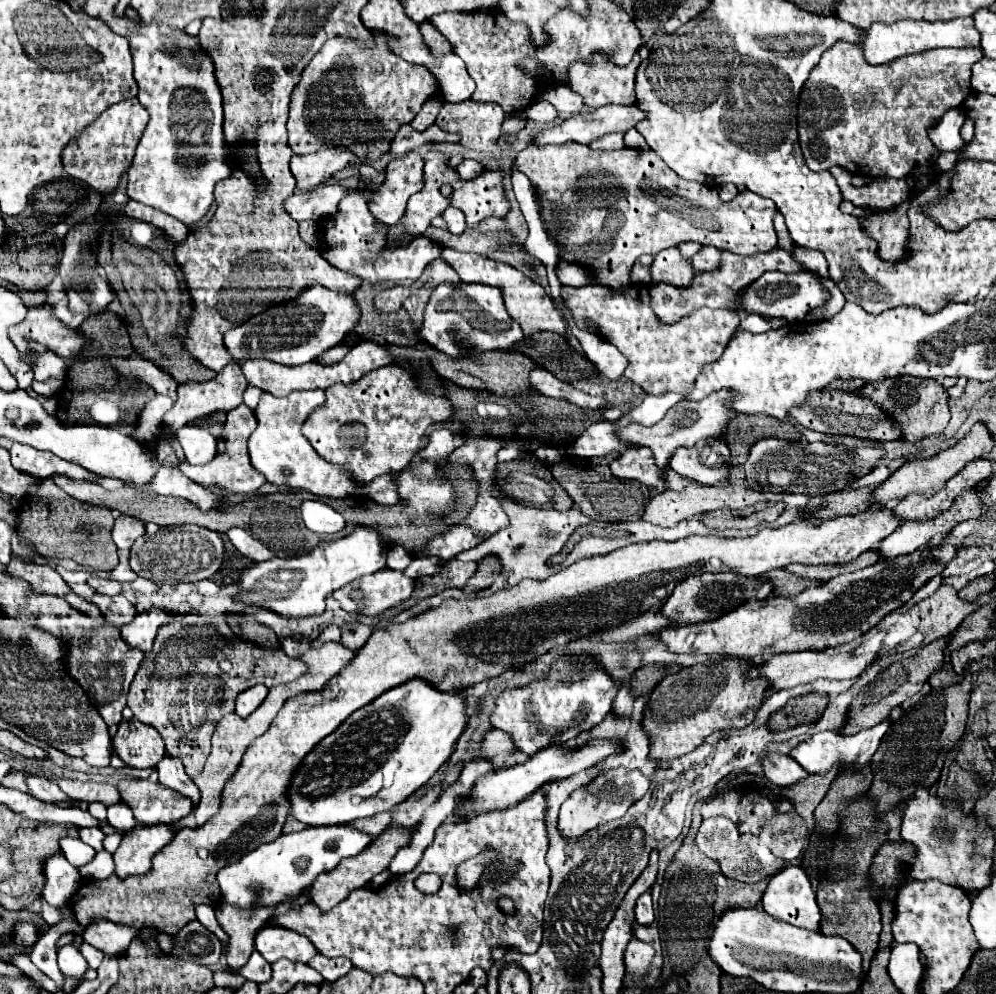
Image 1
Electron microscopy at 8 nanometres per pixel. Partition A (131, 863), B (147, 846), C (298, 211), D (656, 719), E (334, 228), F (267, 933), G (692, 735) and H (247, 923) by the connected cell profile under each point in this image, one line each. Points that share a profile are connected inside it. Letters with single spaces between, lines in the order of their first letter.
A B
C
D G
E
F
H

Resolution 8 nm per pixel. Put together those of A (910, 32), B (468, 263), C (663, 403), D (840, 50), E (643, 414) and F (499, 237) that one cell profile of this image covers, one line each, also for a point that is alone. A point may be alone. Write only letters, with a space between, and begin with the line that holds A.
A
B
C E
D
F

